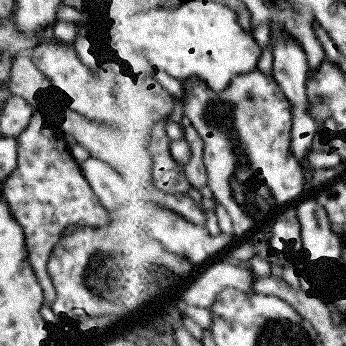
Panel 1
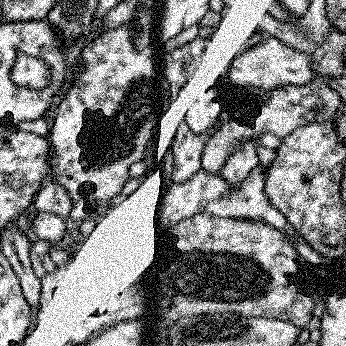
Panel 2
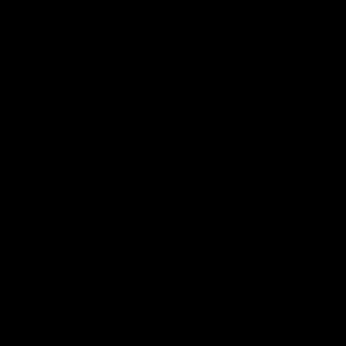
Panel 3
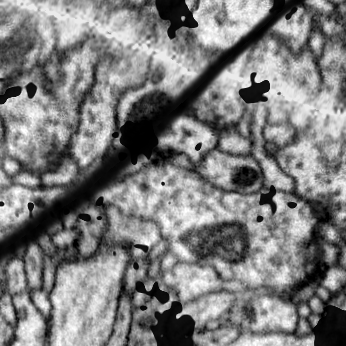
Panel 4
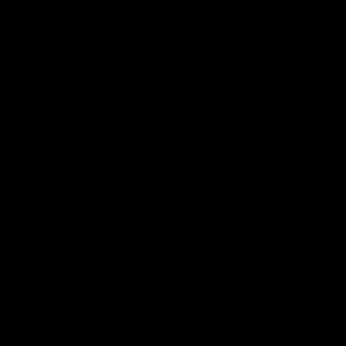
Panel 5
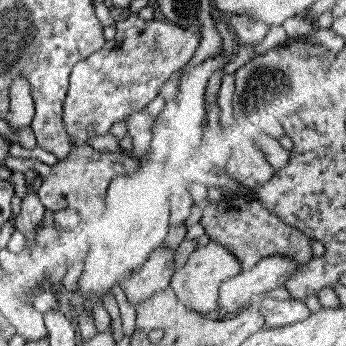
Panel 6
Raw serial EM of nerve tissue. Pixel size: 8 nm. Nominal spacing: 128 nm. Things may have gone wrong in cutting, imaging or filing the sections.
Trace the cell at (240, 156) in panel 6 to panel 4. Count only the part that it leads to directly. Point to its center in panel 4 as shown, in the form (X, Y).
(233, 173)

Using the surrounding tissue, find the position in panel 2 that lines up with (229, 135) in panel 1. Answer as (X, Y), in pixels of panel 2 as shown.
(134, 106)

